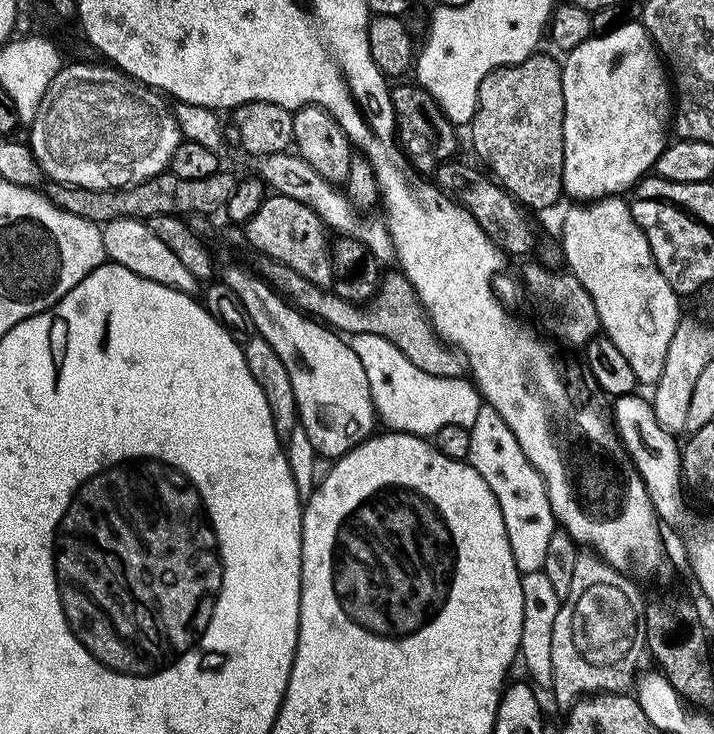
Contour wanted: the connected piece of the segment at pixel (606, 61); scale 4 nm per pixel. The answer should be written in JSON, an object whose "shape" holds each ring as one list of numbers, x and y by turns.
{"shape":[[637,22,634,24,627,24,621,28,615,28,612,32,609,32,606,36,593,35,592,39,587,40,582,46,578,46,578,50,567,53,566,59,563,61,562,67,564,69,564,97,566,98,566,114,564,115,564,191,570,197,573,196,573,201,576,202,595,202,598,200,607,200,609,198,620,198,625,194,631,193,635,189,636,185,640,183,641,180,645,179,655,169,658,158,662,158,665,148,668,147,670,143,670,137,668,137,668,132,670,136,670,125,674,120,674,88,670,83,669,73,666,71,665,61,662,59,657,47,652,43,652,35,649,34,644,28,643,23]]}

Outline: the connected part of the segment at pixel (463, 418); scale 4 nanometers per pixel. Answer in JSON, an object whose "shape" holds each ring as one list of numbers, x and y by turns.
{"shape":[[358,334,351,337,350,343,354,354,358,354,358,362,362,362,362,370,366,370,366,378,370,378,370,394,374,398,377,417,384,420,393,432,405,432,408,436,436,438,443,428,464,428,471,430,482,407,482,397,475,385,467,379,451,380,438,378,434,374,426,374,426,370,418,370,398,346,386,342,386,338,378,338,378,334]]}

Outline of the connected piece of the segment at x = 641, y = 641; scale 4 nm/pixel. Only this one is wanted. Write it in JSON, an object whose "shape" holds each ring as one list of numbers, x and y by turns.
{"shape":[[591,550,577,558,573,586,563,601,553,632,554,682,551,691,556,694,556,700,564,710,571,710,579,700,585,698,627,693,641,671,640,659,648,652,646,599,630,577,607,564]]}

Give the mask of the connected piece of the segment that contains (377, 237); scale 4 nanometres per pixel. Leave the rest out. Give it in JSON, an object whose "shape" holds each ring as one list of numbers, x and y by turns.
{"shape":[[291,151,282,154,270,154,261,156,255,161,255,175,260,178,266,178,266,184,275,195,294,198,294,202,302,202,302,206,310,206,314,214,320,216,326,228,338,233,341,237,352,237,360,240,368,248,370,254,374,256,381,265,390,265,396,259,396,247,392,241,392,235,388,229,387,219,374,216,376,214,361,214,356,205,352,203,347,191,343,187,334,185,310,162,306,162,299,154,293,154]]}

